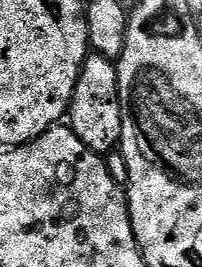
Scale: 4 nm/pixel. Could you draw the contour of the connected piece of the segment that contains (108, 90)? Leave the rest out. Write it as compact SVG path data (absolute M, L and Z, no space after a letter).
M91 53L86 56L68 112L68 126L90 149L110 153L122 141L124 87L118 82L118 65L113 59Z

